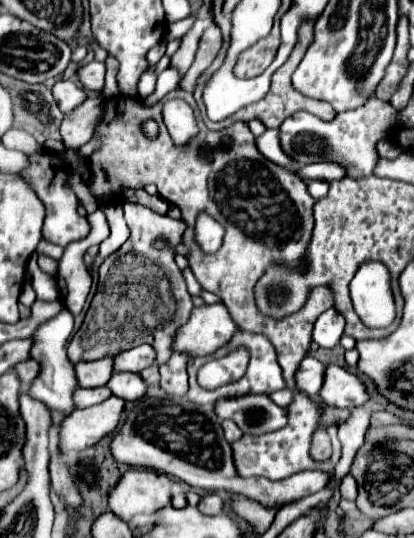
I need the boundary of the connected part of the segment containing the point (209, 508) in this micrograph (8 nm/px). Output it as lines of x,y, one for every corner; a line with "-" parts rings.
205,494
205,496
201,496
201,500
197,504
197,510
201,514
207,514
207,516
219,514
221,508
223,508
223,500
217,494

